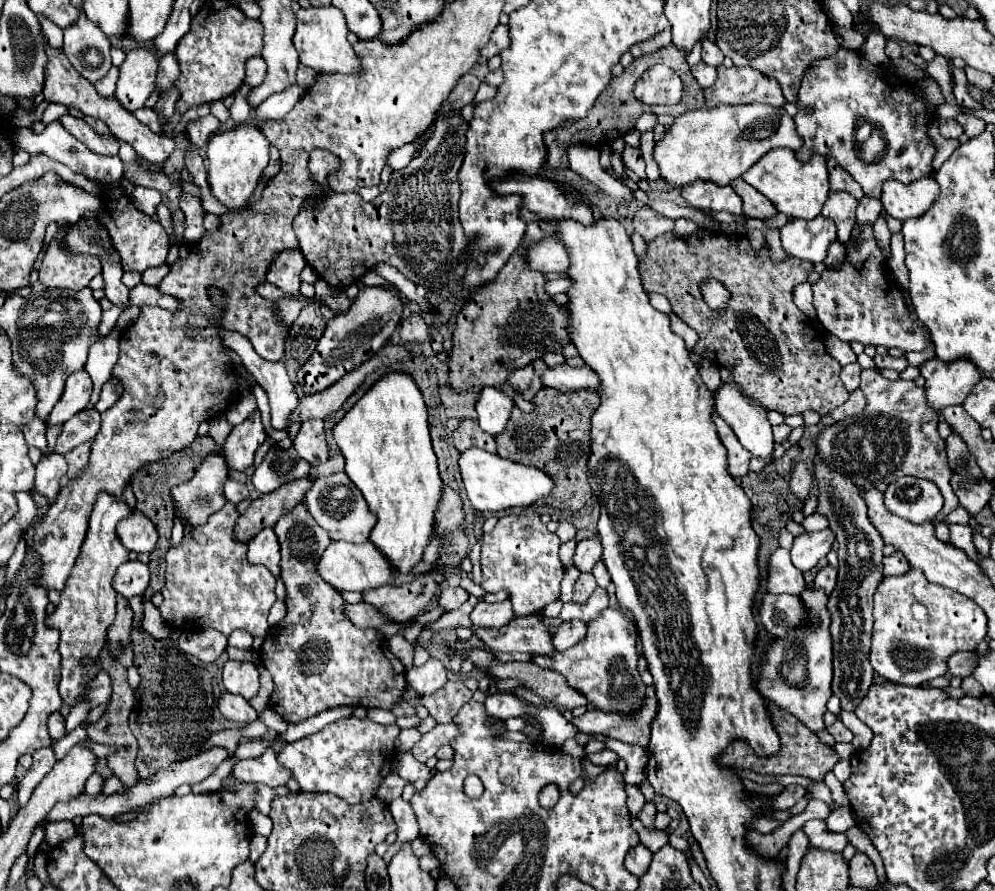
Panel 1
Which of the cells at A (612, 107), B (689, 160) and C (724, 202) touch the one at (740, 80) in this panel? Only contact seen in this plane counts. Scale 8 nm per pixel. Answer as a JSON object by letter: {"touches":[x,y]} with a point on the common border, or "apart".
{"A":{"touches":[704,98]},"B":{"touches":[744,104]},"C":"apart"}

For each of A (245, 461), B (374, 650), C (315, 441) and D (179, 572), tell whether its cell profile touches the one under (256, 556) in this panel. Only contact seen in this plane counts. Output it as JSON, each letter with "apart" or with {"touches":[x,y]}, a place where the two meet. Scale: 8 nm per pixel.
{"A":"apart","B":{"touches":[280,550]},"C":"apart","D":{"touches":[258,564]}}

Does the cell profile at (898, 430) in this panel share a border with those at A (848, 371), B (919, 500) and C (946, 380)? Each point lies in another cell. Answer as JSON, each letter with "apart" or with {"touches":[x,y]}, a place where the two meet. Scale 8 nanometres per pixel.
{"A":{"touches":[859,378]},"B":{"touches":[924,479]},"C":{"touches":[927,403]}}

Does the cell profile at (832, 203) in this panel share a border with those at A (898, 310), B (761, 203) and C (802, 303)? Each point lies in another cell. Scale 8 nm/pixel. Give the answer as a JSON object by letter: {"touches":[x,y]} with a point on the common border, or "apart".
{"A":{"touches":[851,233]},"B":"apart","C":"apart"}

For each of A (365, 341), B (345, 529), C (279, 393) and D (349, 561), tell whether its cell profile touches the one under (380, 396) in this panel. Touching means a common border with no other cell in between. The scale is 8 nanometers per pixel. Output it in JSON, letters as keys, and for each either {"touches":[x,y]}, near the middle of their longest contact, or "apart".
{"A":"apart","B":{"touches":[364,499]},"C":"apart","D":{"touches":[384,555]}}

